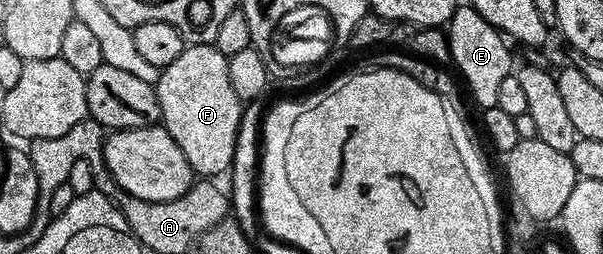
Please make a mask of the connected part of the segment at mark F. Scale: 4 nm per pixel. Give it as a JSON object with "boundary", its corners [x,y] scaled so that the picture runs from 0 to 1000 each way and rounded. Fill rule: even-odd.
{"boundary":[[[313,173],[262,291],[267,295],[257,307],[257,350],[267,429],[265,492],[303,583],[303,614],[310,614],[322,689],[371,689],[385,646],[403,429],[383,339],[378,224],[353,173]]]}

